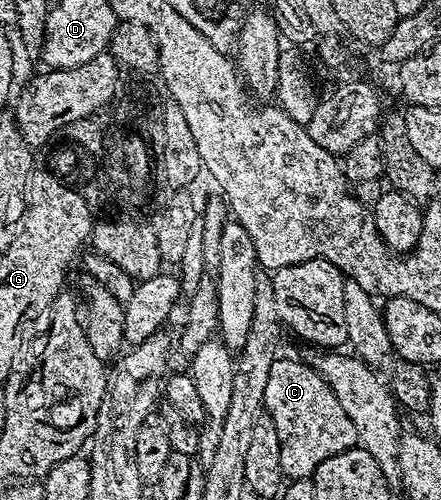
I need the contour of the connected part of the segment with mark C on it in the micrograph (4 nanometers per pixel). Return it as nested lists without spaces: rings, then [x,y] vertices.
[[[278,359],[270,367],[264,396],[266,415],[278,427],[278,443],[282,455],[282,471],[288,479],[308,479],[326,459],[347,449],[357,448],[354,423],[342,411],[334,391],[303,360]]]

